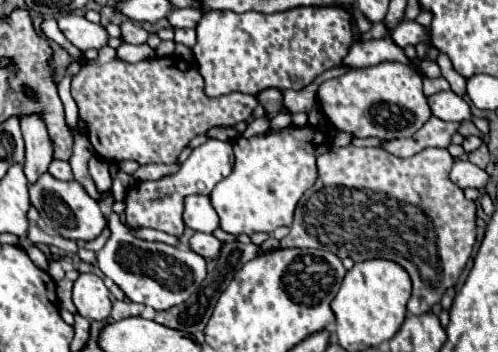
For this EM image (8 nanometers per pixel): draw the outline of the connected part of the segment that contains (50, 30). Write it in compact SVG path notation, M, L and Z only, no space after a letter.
M44 20L44 36L48 38L48 40L54 40L54 42L58 42L64 50L68 50L72 56L74 56L74 50L72 50L72 44L60 34L60 30L56 28L56 20Z

